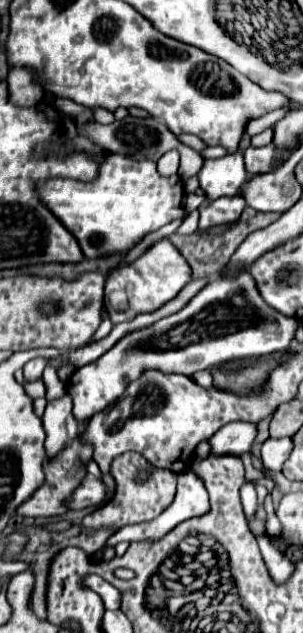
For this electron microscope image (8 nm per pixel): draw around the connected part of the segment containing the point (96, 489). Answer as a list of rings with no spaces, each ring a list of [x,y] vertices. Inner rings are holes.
[[[90,475],[82,481],[82,485],[70,497],[70,509],[86,509],[98,507],[108,501],[108,489],[102,479],[92,479]]]

